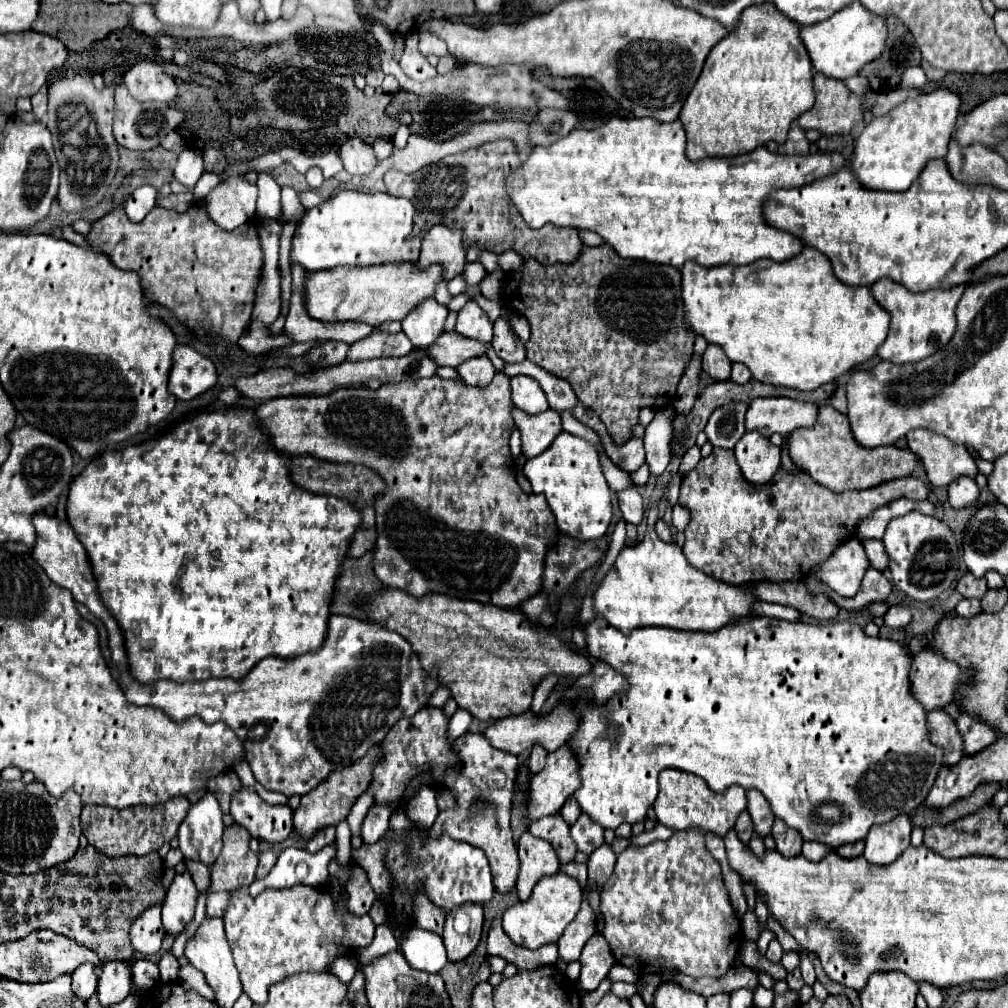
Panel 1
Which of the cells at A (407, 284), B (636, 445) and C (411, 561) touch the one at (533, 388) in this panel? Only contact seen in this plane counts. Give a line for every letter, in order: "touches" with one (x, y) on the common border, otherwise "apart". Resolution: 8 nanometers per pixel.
A: apart
B: apart
C: touches (510, 392)

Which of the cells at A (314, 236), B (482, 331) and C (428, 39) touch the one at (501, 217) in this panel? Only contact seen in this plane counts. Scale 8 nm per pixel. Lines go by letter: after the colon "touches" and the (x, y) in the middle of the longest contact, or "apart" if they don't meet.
A: touches (413, 208)
B: apart
C: apart

